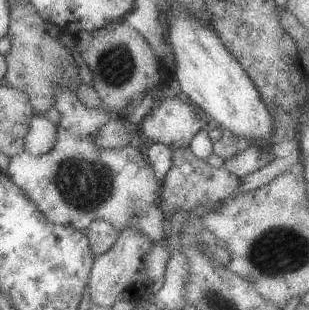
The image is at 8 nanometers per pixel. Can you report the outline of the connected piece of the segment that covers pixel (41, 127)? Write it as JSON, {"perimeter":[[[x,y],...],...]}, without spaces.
{"perimeter":[[[31,116],[27,135],[23,140],[25,154],[42,156],[53,147],[56,137],[57,127],[47,120],[45,116]]]}

